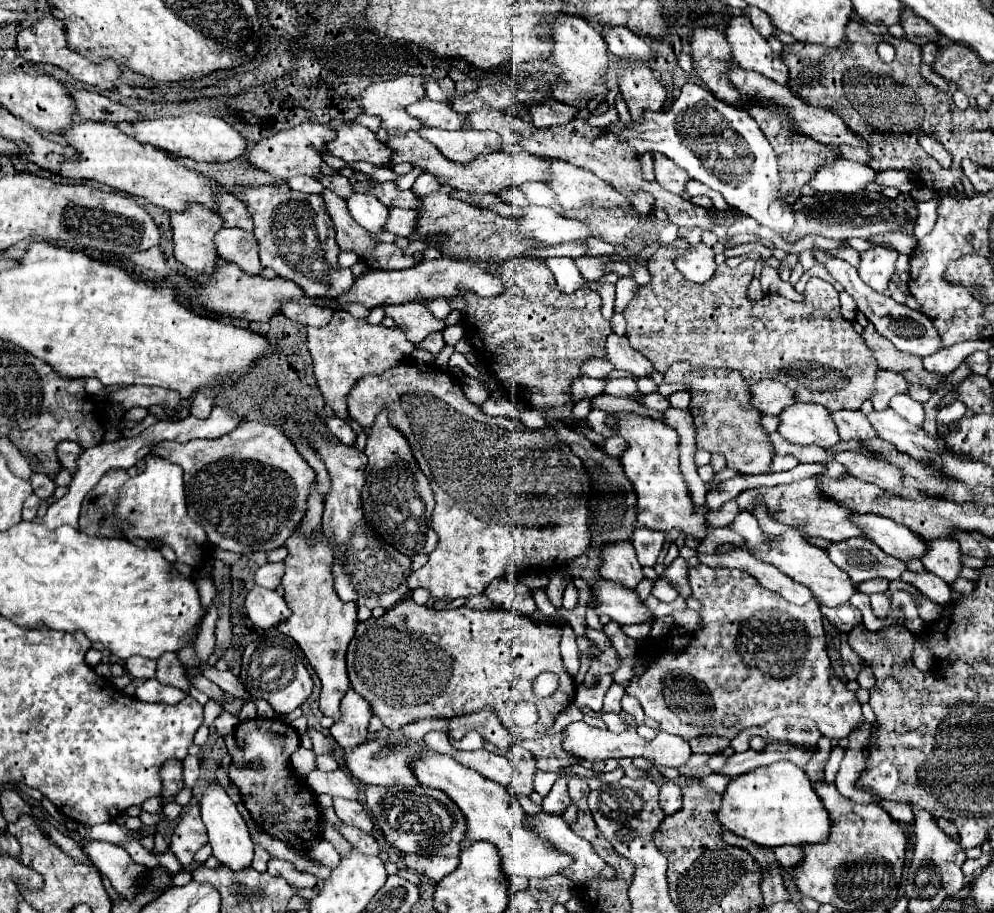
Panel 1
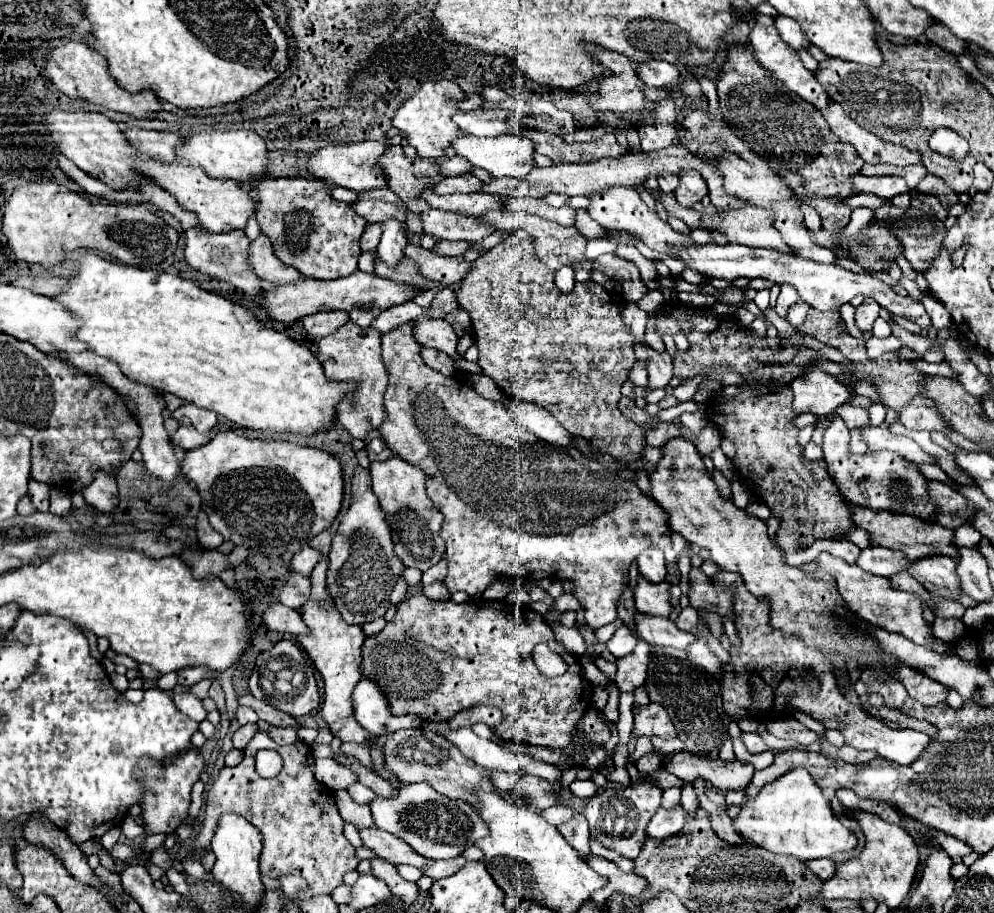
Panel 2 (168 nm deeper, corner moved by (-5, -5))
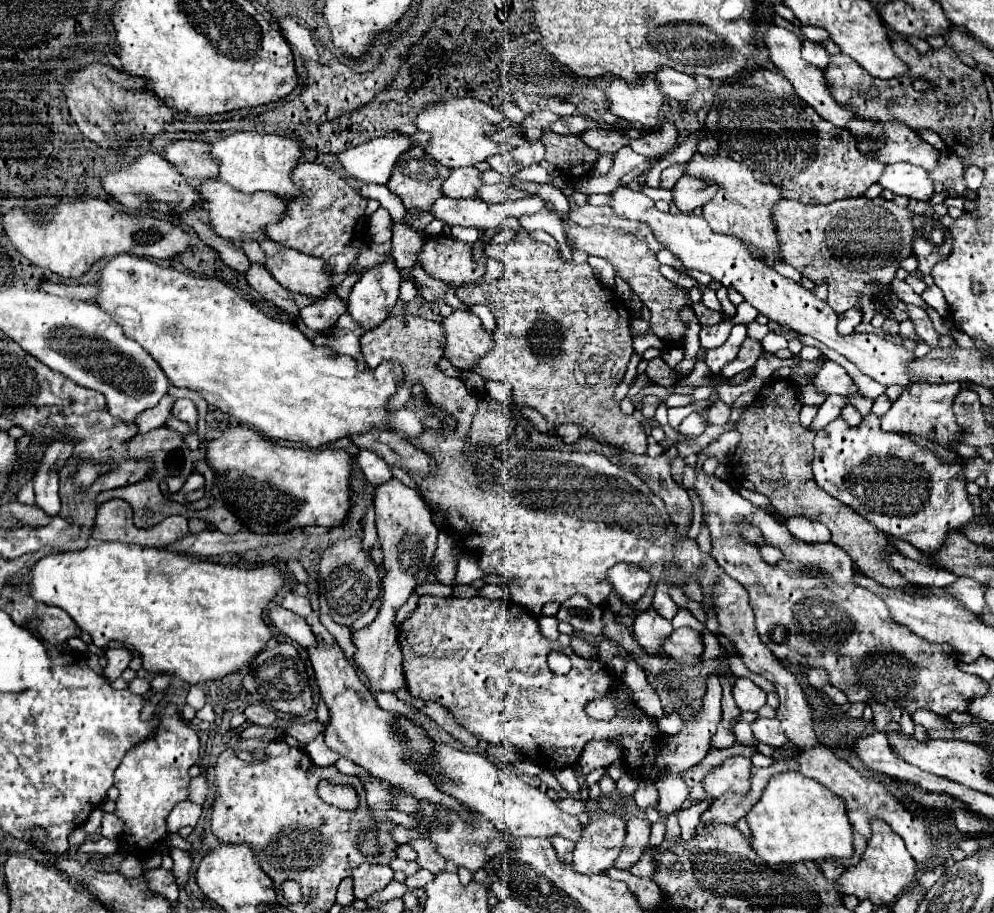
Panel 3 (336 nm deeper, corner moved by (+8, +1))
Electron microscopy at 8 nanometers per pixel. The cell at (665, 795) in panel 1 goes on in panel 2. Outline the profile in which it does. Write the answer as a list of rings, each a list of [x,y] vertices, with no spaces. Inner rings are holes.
[[[681,806],[671,808],[671,810],[659,808],[647,824],[647,836],[663,840],[663,838],[669,838],[681,832],[683,824],[685,824],[685,810]]]

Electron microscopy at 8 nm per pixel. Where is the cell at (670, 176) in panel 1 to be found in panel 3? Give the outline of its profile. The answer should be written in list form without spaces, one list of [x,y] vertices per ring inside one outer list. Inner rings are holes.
[[[684,174],[672,188],[672,194],[674,194],[674,204],[682,212],[692,212],[694,208],[706,204],[706,198],[710,198],[714,190],[706,190],[706,184],[700,178],[690,178],[688,174]]]

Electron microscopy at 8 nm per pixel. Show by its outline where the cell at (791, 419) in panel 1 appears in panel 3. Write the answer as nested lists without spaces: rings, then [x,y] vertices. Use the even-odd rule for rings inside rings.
[[[874,414],[866,416],[858,428],[850,428],[842,418],[836,418],[824,430],[816,432],[812,472],[818,486],[822,486],[822,490],[826,490],[830,496],[854,508],[878,530],[906,540],[922,552],[938,550],[950,530],[958,530],[962,524],[974,518],[974,508],[968,502],[968,492],[964,488],[966,478],[960,466],[942,462],[926,448],[916,446],[894,432],[882,432],[880,420]]]

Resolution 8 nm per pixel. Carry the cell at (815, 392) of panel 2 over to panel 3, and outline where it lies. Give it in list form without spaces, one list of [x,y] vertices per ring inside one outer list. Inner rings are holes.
[[[828,360],[820,368],[820,372],[810,380],[810,384],[822,396],[830,396],[830,394],[850,394],[850,392],[856,390],[854,384],[852,384],[852,378],[846,374],[846,370],[840,364],[832,362],[832,360]]]

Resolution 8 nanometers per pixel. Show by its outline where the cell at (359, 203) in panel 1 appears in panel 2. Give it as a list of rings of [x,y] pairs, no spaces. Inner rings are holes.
[[[387,220],[383,222],[383,236],[379,242],[379,258],[389,266],[389,268],[397,268],[399,262],[405,258],[403,256],[403,248],[407,246],[407,238],[401,232],[401,226],[395,220]]]

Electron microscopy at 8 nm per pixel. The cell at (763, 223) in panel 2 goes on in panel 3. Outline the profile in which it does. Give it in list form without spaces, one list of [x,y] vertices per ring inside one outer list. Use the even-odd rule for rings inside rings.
[[[846,198],[824,206],[810,206],[800,204],[796,200],[780,200],[772,206],[772,222],[778,234],[778,250],[776,254],[782,258],[782,262],[792,264],[798,272],[808,276],[812,282],[830,282],[828,290],[828,306],[842,314],[848,308],[860,308],[858,298],[860,294],[868,294],[868,282],[878,282],[882,286],[890,284],[894,280],[894,274],[898,270],[898,264],[902,258],[910,256],[912,252],[912,212],[908,208],[898,208],[892,200],[884,198]]]

